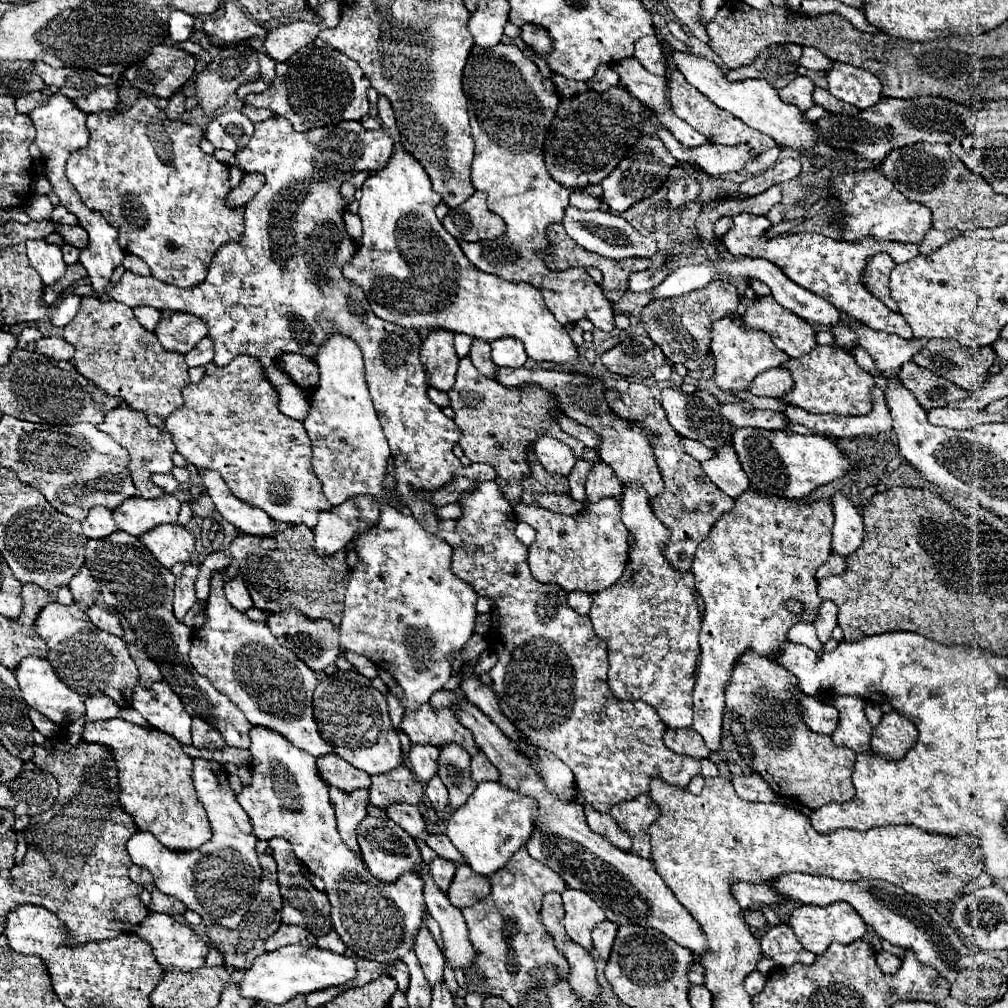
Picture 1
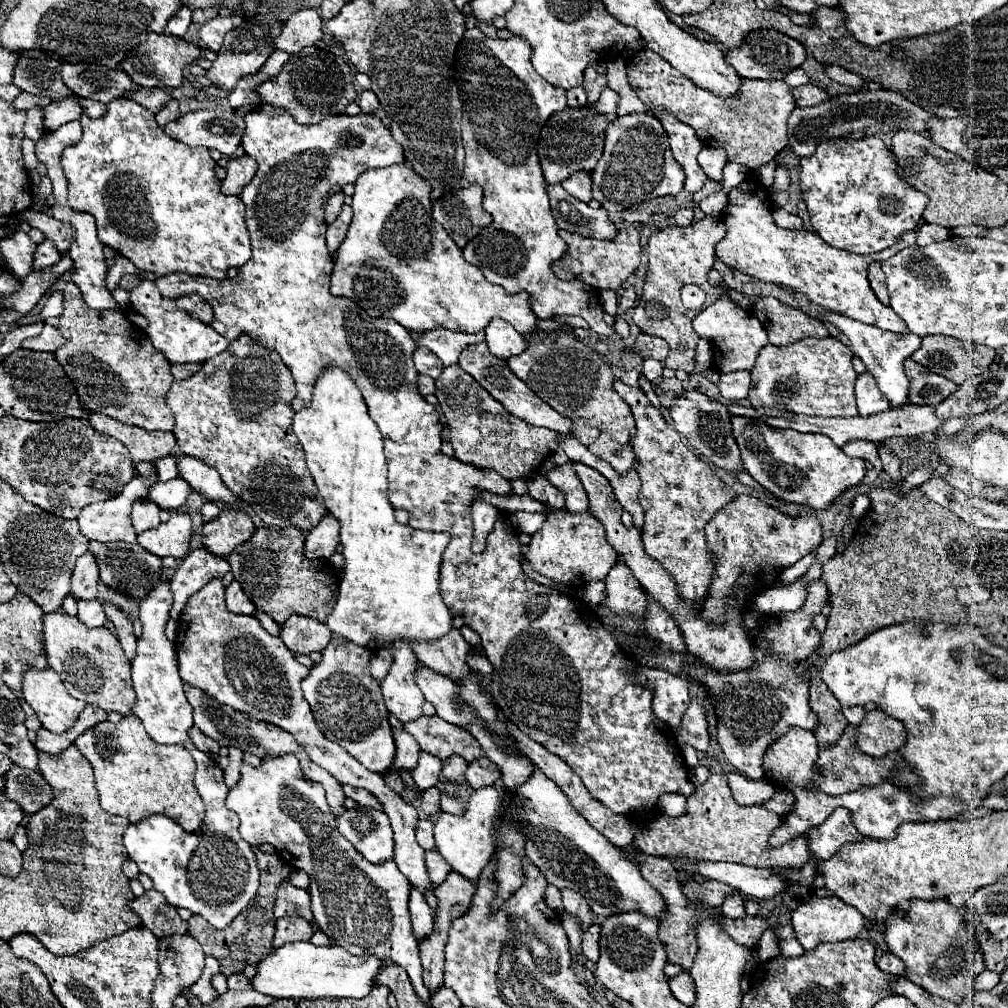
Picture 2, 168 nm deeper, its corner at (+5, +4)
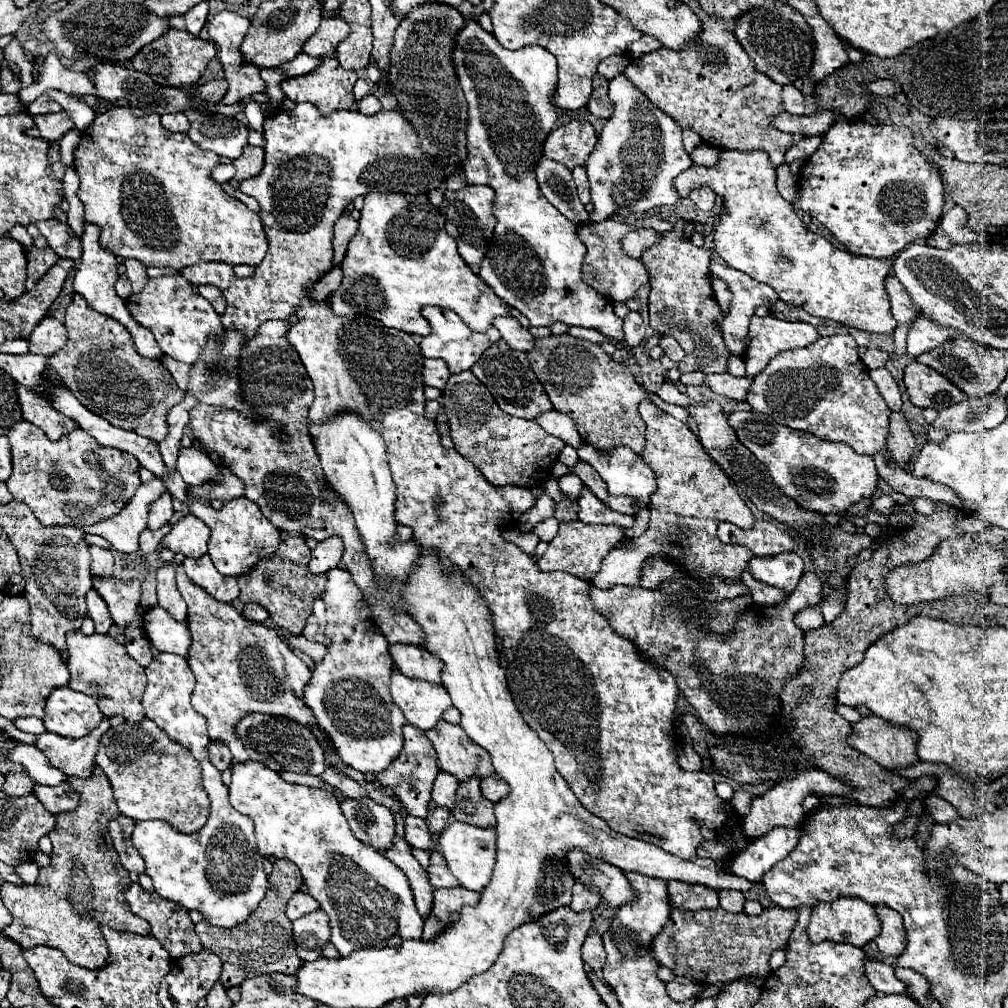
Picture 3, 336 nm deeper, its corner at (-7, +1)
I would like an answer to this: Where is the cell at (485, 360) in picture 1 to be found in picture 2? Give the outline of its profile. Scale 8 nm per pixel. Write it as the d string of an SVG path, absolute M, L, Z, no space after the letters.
M480 342L480 344L472 344L470 348L466 348L462 354L460 354L460 360L458 360L460 368L464 372L468 372L484 390L488 390L488 394L498 400L512 416L528 422L528 424L534 424L534 426L544 426L544 428L550 428L554 432L562 432L562 434L572 434L570 432L570 426L572 422L566 420L566 416L558 414L554 408L550 408L546 402L542 402L518 376L514 376L514 372L510 372L508 368L508 362L506 360L498 360L496 356L490 354L486 342Z

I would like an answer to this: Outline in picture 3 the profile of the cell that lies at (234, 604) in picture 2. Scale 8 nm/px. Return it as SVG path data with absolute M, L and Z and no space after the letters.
M246 603L242 615L250 621L256 621L256 623L264 623L268 619L268 611L258 603Z

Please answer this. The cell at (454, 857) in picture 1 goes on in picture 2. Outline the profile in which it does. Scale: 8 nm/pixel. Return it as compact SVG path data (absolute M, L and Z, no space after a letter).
M418 820L418 828L416 828L416 840L418 844L424 848L424 850L436 850L436 844L434 844L434 836L432 836L432 826L434 822L430 820Z

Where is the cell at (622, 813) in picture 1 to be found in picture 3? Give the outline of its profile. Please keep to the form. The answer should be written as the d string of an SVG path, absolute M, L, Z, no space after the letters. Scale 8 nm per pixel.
M720 907L712 911L672 909L670 921L658 933L658 939L654 939L654 957L676 975L702 981L702 985L726 983L738 977L766 977L770 973L768 959L772 951L788 943L796 919L796 909L782 907L764 909L758 917L730 913Z

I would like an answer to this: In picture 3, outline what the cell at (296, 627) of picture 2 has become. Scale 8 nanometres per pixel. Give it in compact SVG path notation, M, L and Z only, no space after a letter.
M310 615L308 619L306 619L306 627L304 627L304 631L302 631L302 635L308 639L308 641L316 641L316 643L322 643L322 645L326 645L326 647L330 647L330 639L326 637L326 635L322 635L320 631L318 631L318 625L316 625L316 619Z

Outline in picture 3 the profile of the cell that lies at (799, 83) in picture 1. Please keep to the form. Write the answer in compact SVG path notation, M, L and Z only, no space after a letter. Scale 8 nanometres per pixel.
M708 19L702 25L704 31L700 33L700 37L682 51L668 51L660 47L654 53L646 53L638 59L632 59L632 63L624 69L626 79L634 87L638 87L650 99L650 103L654 103L660 111L670 115L682 129L694 129L698 135L702 135L706 145L712 145L716 149L734 149L748 153L754 149L766 151L774 167L782 165L786 149L790 149L794 143L794 137L790 133L784 133L772 125L772 119L784 111L782 85L774 83L772 79L754 69L752 59L736 43L736 37L726 23Z

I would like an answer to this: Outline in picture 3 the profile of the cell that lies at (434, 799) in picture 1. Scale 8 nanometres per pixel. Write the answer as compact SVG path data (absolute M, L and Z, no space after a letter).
M436 807L434 811L430 811L430 815L426 817L426 823L430 827L430 831L434 831L434 835L440 835L444 831L444 827L450 821L450 811L448 807Z

